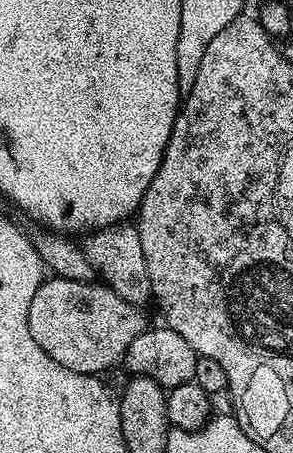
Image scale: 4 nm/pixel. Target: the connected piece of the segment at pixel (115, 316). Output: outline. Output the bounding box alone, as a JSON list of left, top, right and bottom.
[29,276,145,375]

